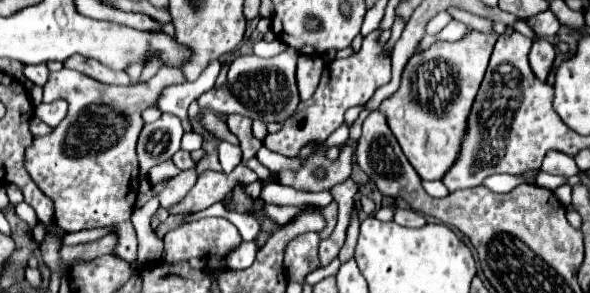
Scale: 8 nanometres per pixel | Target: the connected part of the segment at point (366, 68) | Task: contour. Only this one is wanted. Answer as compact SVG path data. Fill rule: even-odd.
M382 31L370 33L364 39L364 45L362 45L360 53L328 63L324 67L324 73L322 73L322 79L320 79L320 85L318 85L316 93L308 101L300 103L300 107L296 109L296 115L290 115L284 121L284 127L282 127L280 133L266 135L264 145L270 151L302 161L300 169L296 169L296 171L278 171L276 173L276 181L280 185L288 185L288 187L294 187L298 191L324 191L324 189L332 189L336 183L342 183L342 181L346 181L352 175L354 149L350 147L350 143L340 145L340 155L338 155L336 161L330 161L326 157L324 143L344 123L344 113L350 107L364 105L374 95L374 91L378 87L388 83L388 79L390 79L390 53L380 43L380 33ZM308 143L314 143L312 153L308 157L302 157L300 149L306 147ZM318 167L326 169L326 177L324 179L316 179L314 177L314 169L318 169Z

